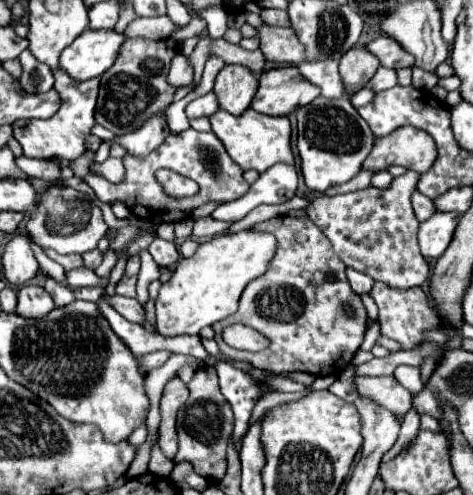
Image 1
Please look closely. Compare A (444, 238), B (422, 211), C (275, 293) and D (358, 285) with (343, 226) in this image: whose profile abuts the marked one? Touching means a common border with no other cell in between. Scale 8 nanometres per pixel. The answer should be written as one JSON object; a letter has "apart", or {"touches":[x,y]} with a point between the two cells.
{"A":{"touches":[419,245]},"B":{"touches":[413,209]},"C":{"touches":[328,241]},"D":{"touches":[361,272]}}

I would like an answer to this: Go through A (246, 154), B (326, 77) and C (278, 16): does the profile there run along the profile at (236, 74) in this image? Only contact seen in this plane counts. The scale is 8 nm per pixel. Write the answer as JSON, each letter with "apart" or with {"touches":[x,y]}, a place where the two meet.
{"A":{"touches":[233,113]},"B":"apart","C":"apart"}

